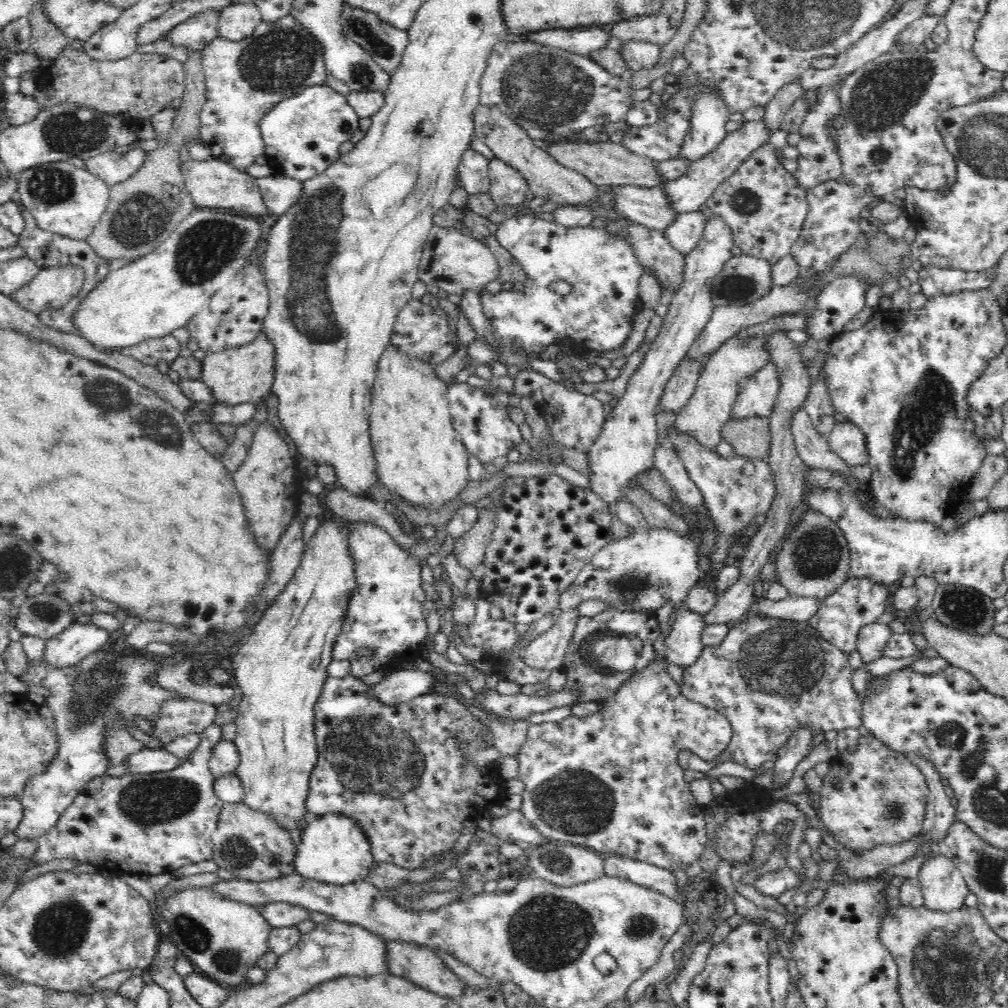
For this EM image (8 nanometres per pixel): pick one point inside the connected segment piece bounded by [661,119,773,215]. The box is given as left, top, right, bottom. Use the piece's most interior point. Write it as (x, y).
(688, 192)

